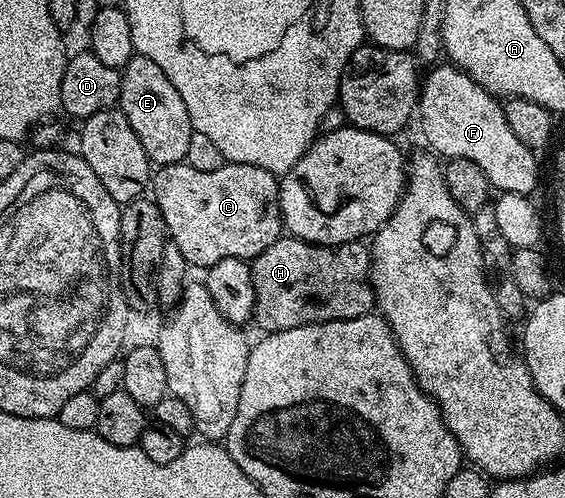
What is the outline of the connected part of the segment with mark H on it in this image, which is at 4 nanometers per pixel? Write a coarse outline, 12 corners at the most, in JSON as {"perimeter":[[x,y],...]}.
{"perimeter":[[281,235],[250,262],[264,334],[376,308],[362,240]]}

